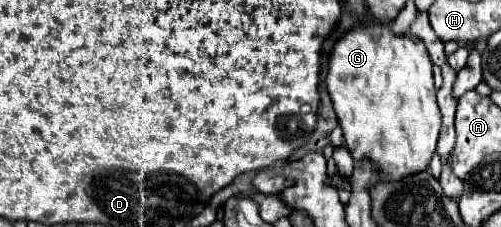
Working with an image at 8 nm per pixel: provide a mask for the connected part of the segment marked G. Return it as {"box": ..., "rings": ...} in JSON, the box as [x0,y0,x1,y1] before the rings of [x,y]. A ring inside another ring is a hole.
{"box":[327,21,441,179],"rings":[[[377,21],[345,31],[343,37],[335,41],[329,55],[327,89],[335,105],[339,125],[343,127],[345,143],[355,161],[369,157],[387,179],[401,179],[427,169],[437,145],[441,113],[435,101],[433,63],[421,39],[415,39],[411,33],[395,35],[391,25],[381,25]]]}

